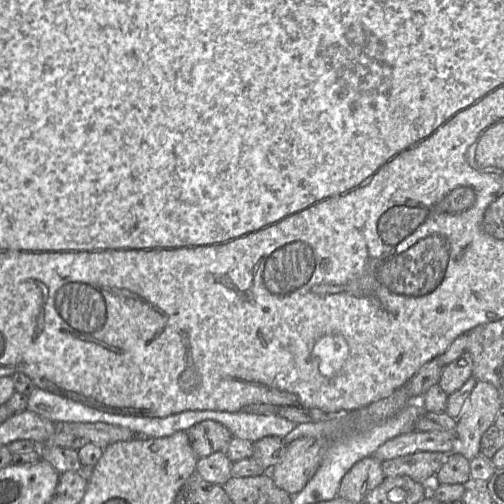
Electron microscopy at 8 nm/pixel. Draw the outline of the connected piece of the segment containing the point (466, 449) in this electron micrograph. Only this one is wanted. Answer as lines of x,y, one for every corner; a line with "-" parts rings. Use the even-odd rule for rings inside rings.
477,381
457,418
455,450
469,461
478,456
481,437
495,423
501,406
497,389
489,382

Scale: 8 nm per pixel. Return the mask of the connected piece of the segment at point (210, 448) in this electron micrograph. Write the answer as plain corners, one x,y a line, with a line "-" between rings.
204,420
187,431
193,451
198,458
217,451
225,452
233,435
226,426
215,420

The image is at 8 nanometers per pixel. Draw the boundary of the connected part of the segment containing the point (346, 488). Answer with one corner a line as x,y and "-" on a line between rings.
373,456
365,457
355,463
344,475
338,497
352,502
363,502
365,497
385,479
382,461

